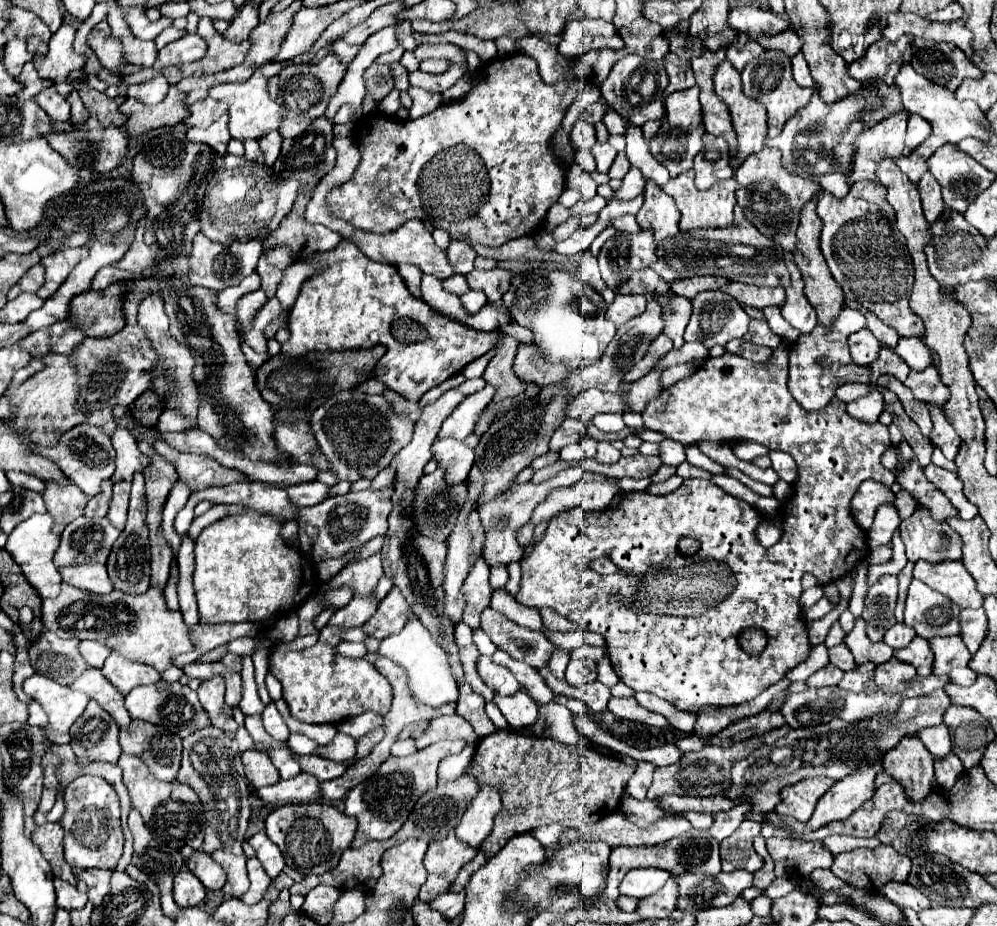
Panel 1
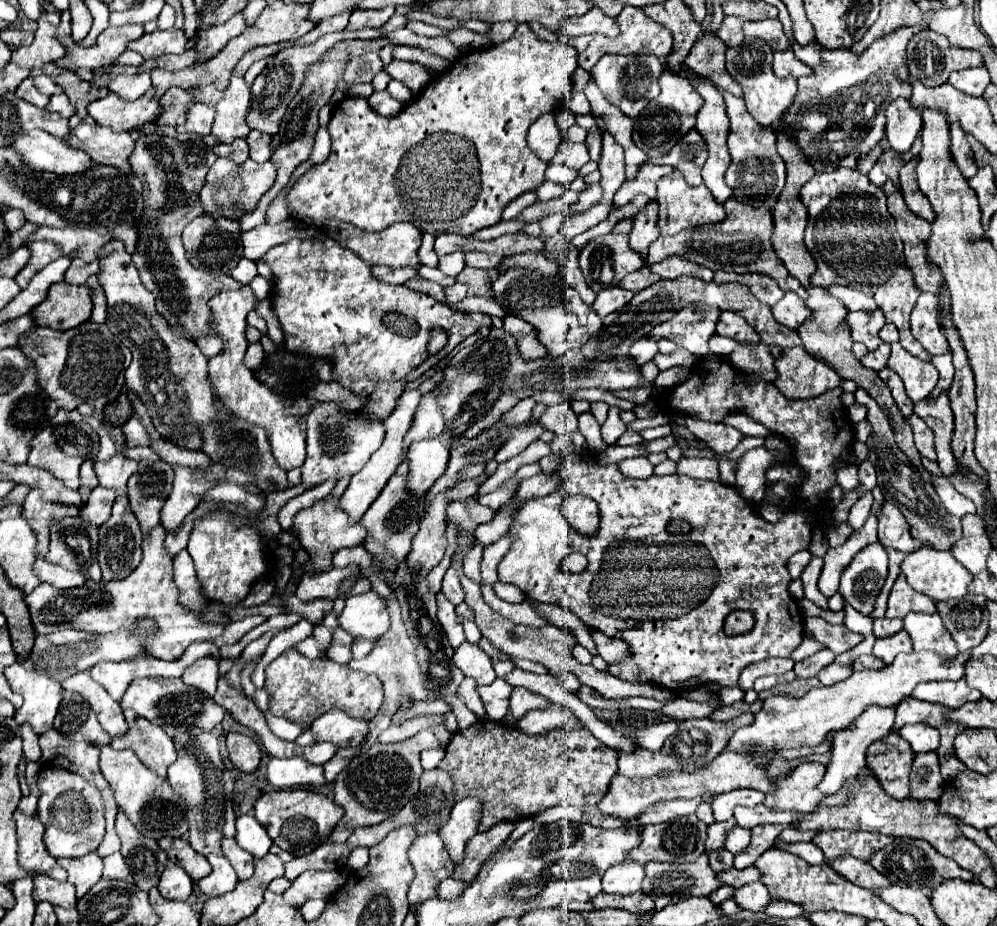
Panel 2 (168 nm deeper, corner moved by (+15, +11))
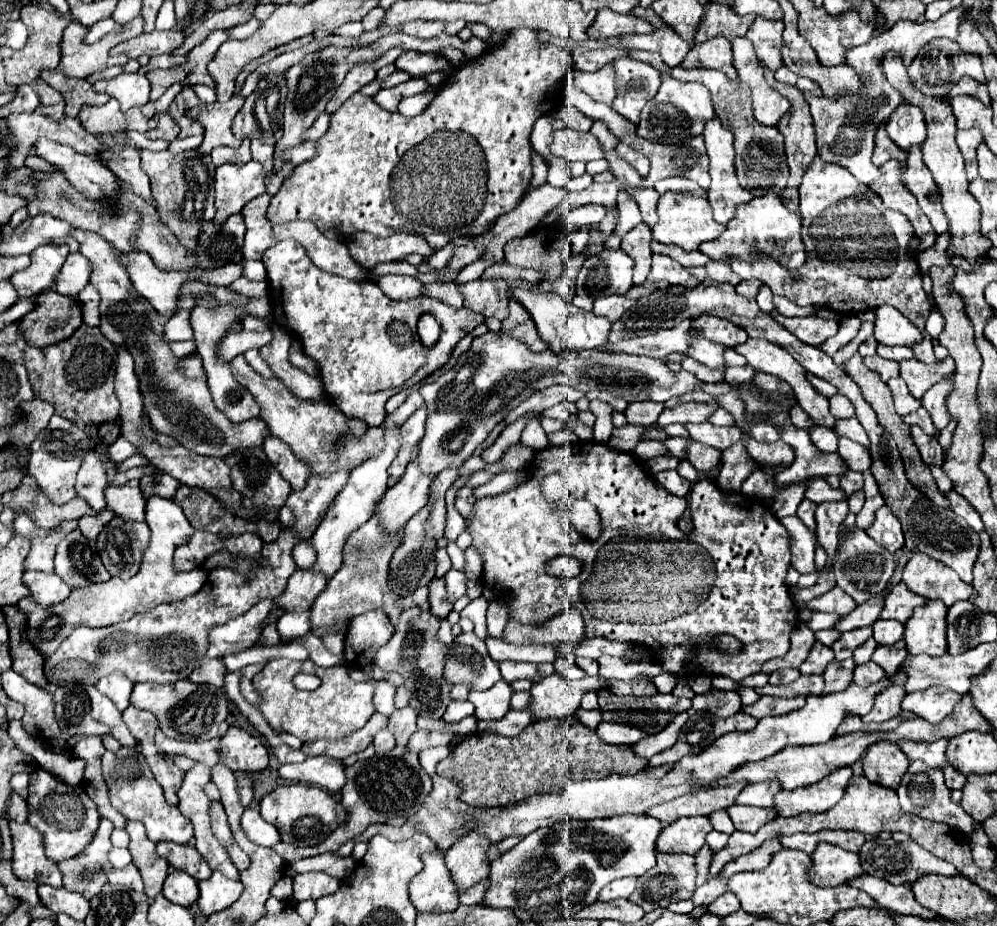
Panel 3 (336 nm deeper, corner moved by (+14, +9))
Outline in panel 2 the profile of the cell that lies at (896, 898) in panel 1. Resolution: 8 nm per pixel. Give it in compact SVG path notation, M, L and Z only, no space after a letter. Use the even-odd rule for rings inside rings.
M844 857L844 859L834 859L832 863L832 869L838 871L842 877L846 877L848 881L856 883L858 887L864 887L864 889L886 889L890 887L892 883L880 875L870 863L866 861L860 861L860 859L852 859L852 857Z

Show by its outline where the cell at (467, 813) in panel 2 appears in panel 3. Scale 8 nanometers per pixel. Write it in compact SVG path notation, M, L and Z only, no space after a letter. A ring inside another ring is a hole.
M477 831L467 833L453 845L449 851L445 851L445 865L451 873L451 879L455 883L457 893L463 893L465 889L473 887L475 883L483 881L489 875L489 839Z

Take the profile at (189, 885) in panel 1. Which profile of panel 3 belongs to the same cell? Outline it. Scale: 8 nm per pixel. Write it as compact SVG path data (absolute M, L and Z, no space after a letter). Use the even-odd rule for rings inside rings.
M171 871L165 879L163 895L177 905L189 907L199 899L199 887L191 875L185 875L185 871Z

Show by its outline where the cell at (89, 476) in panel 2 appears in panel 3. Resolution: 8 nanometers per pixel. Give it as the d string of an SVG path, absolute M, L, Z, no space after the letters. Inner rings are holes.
M89 451L83 457L83 465L77 473L77 495L83 497L93 509L103 511L105 509L105 495L103 489L107 487L107 473L105 467L101 463L101 459L97 457L95 451Z

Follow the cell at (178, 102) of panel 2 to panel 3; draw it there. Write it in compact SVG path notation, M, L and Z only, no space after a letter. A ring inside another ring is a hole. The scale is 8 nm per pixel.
M159 113L155 115L157 119L157 127L151 129L147 133L149 139L165 139L165 141L173 141L177 135L179 135L179 127L177 123L167 115L167 113Z

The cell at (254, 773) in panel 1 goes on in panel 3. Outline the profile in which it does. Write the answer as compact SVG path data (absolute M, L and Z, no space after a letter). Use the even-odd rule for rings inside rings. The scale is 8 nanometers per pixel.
M229 727L217 745L219 759L231 771L263 771L269 765L267 747L247 731Z

